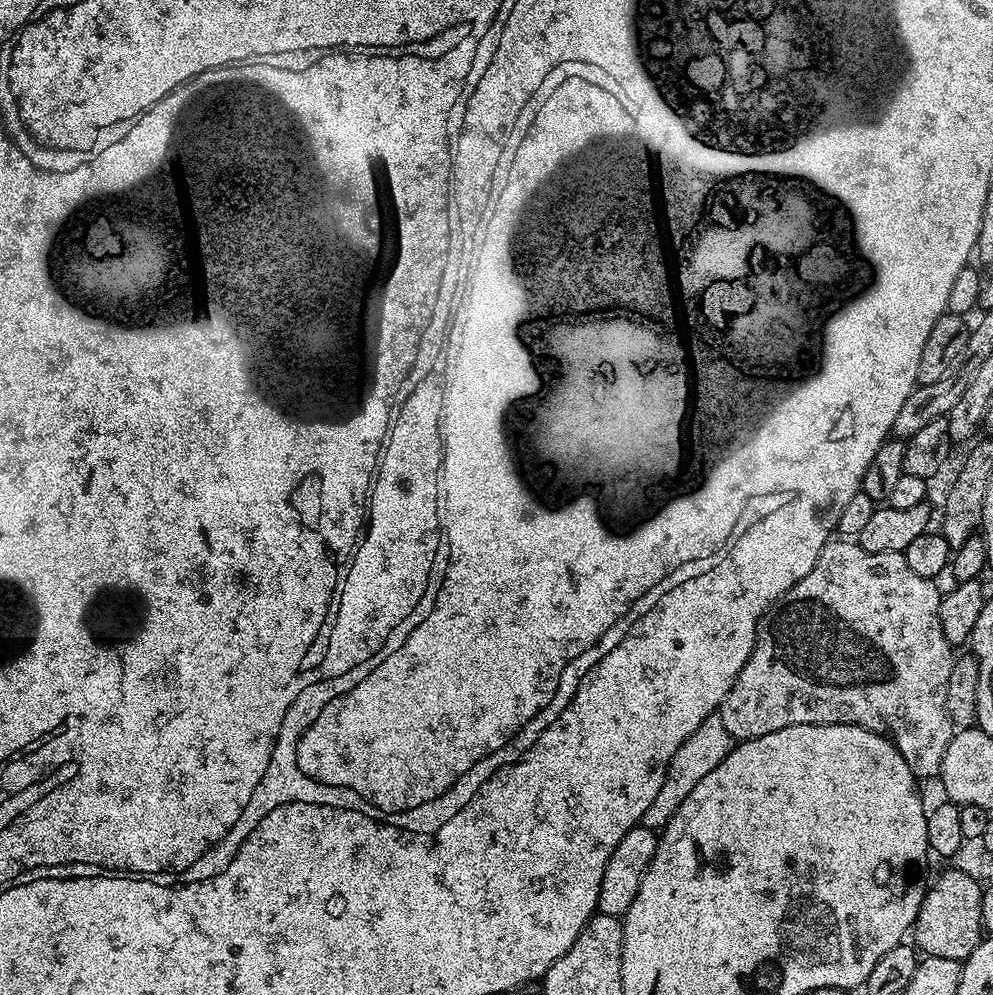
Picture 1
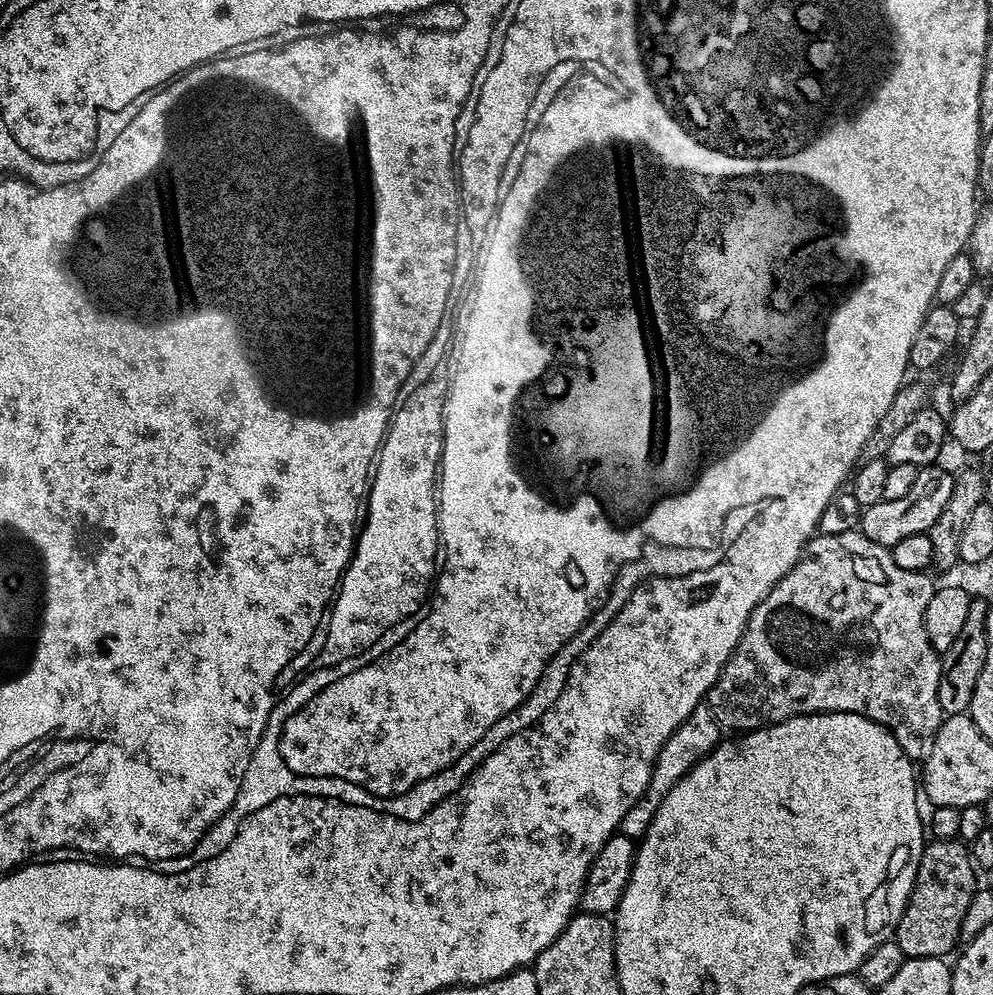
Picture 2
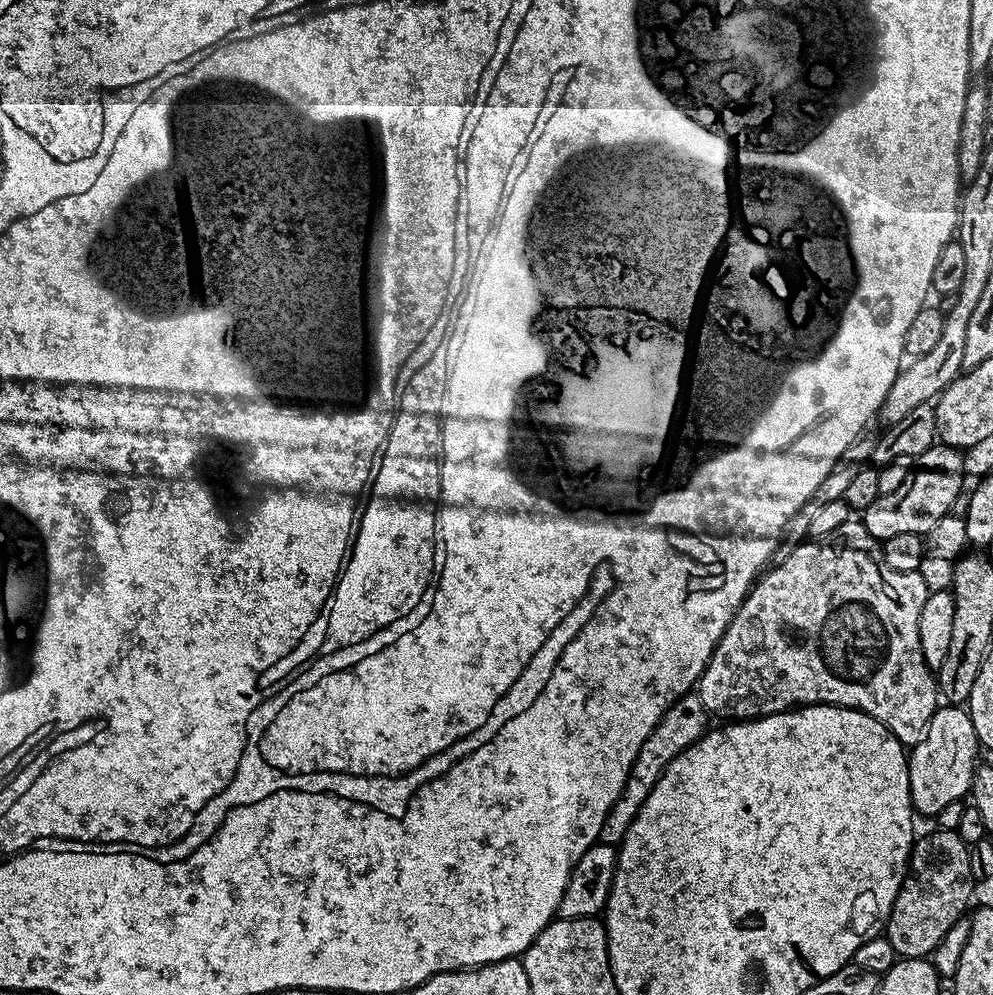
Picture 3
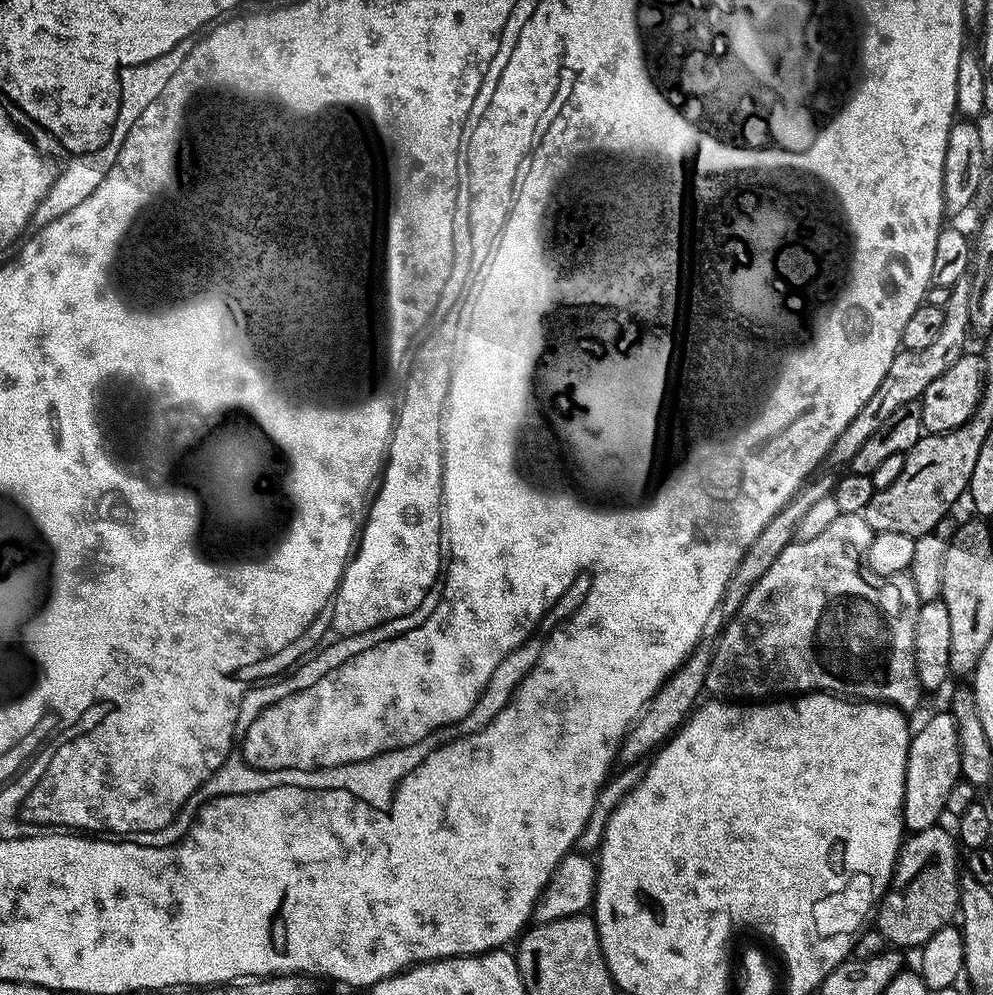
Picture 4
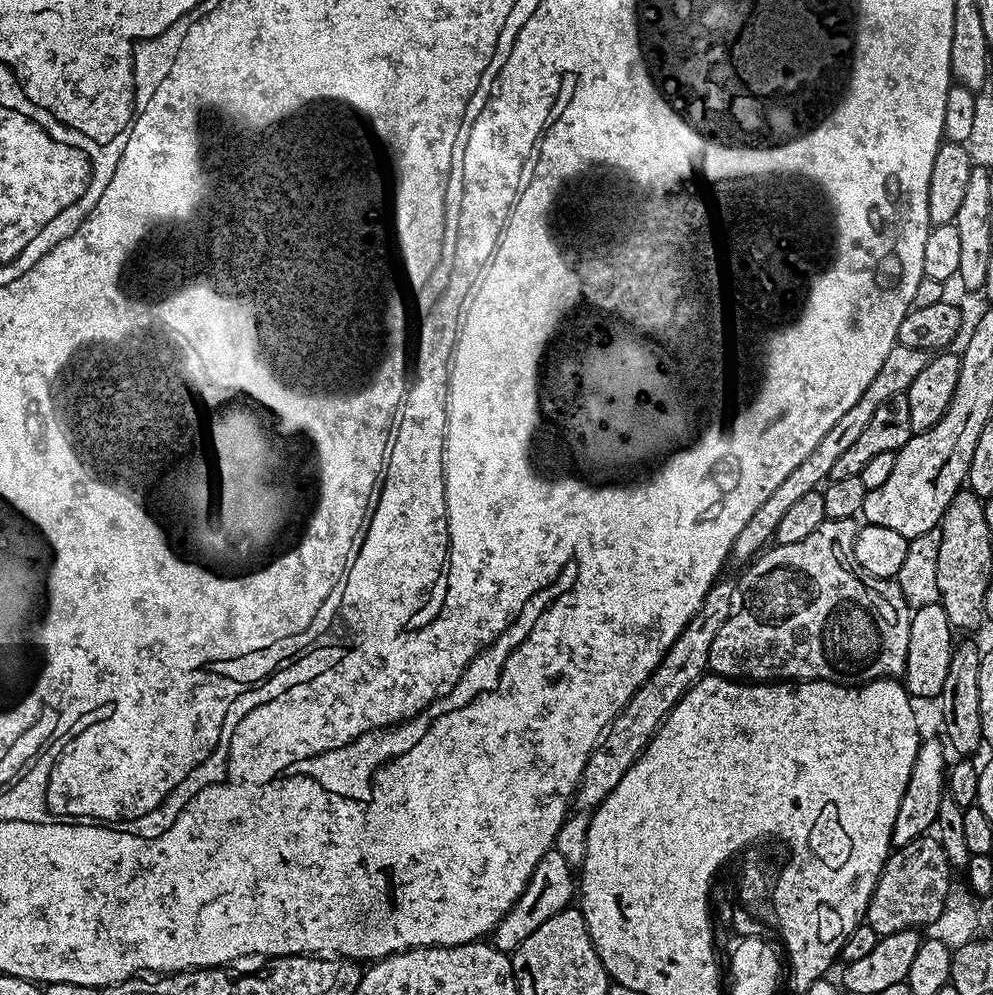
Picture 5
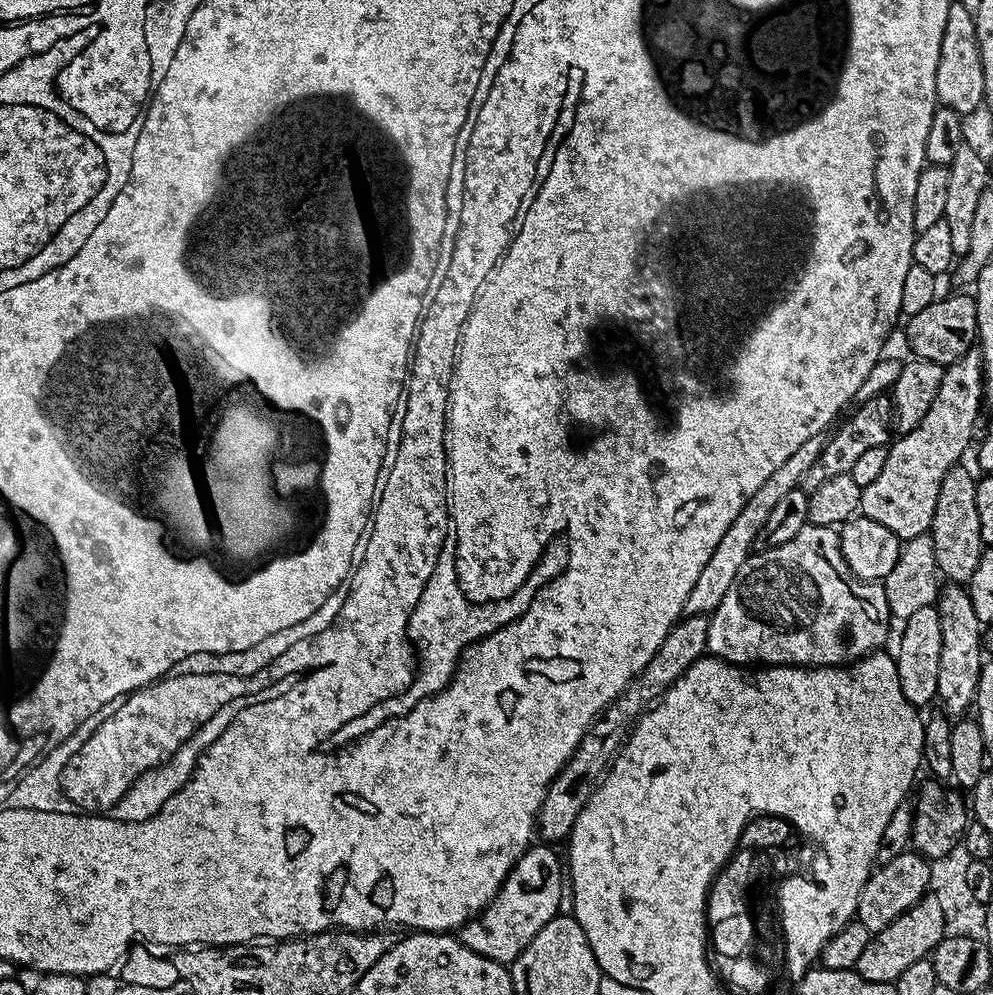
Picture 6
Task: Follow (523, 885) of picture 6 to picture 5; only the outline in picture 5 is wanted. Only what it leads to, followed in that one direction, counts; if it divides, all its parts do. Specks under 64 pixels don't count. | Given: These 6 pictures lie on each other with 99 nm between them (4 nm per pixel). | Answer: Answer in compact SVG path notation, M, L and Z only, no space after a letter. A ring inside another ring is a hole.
M554 850L546 853L542 862L538 862L538 866L534 870L526 890L522 890L518 902L514 902L514 906L508 911L506 918L502 918L502 922L498 922L496 929L490 933L492 947L499 952L515 953L516 948L522 946L522 942L526 942L526 938L530 938L530 934L534 934L534 930L538 930L538 926L542 926L542 922L546 922L546 918L554 918L554 914L558 914L573 903L577 888L577 877L566 862L566 858L562 858L562 854L558 854Z

